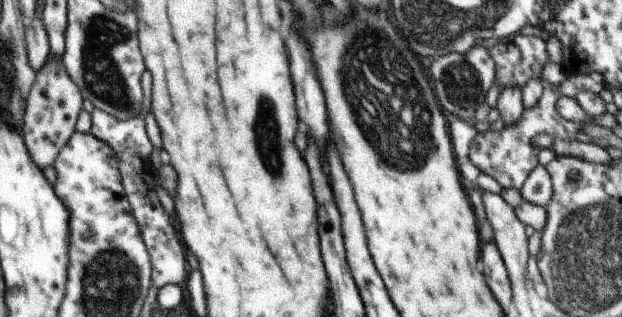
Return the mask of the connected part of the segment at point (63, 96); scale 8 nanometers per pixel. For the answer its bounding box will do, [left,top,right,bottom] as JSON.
[21,56,83,169]

